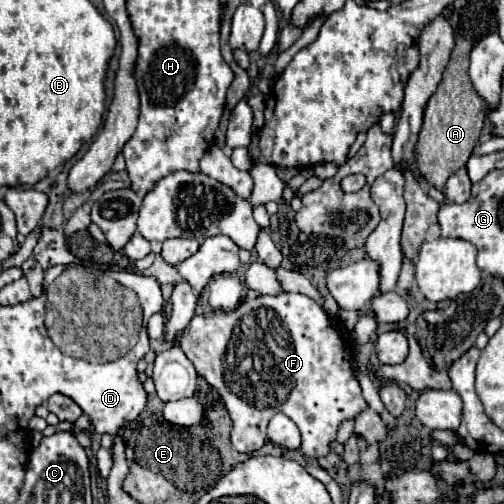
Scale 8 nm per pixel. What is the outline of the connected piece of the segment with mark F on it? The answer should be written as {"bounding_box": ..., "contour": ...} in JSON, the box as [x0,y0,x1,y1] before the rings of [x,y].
{"bounding_box":[179,291,369,459],"contour":[[[283,291],[279,295],[261,295],[257,299],[243,299],[233,311],[195,315],[181,333],[179,347],[187,353],[197,373],[221,395],[233,421],[231,445],[239,453],[249,455],[261,449],[267,439],[267,423],[275,413],[285,413],[301,431],[301,453],[311,459],[325,457],[331,451],[329,445],[335,441],[339,425],[345,419],[355,419],[369,407],[353,371],[353,351],[351,347],[347,351],[341,329],[317,301],[301,293]]]}

